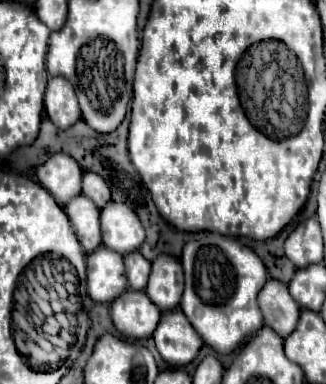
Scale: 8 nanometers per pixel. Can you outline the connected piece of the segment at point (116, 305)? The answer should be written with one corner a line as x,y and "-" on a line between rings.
126,289
114,303
110,303
110,317
116,329
128,337
150,337
160,319
160,309
150,303
144,291

